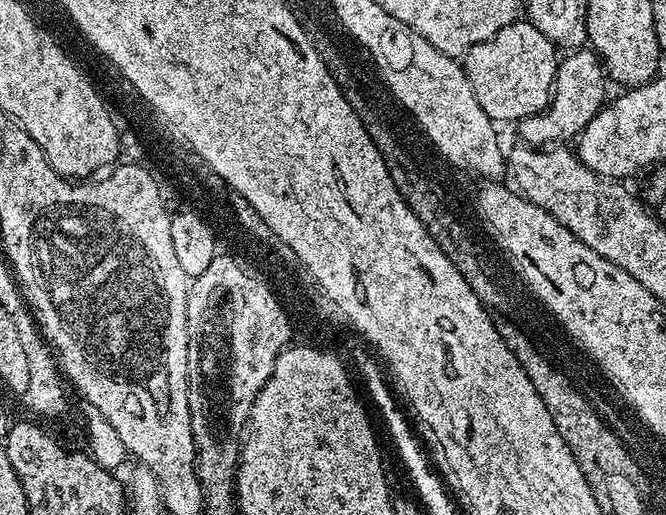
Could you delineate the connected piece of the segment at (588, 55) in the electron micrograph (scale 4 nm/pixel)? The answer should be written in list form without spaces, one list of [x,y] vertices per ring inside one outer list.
[[[580,50],[567,56],[570,57],[565,61],[563,59],[557,67],[556,87],[553,89],[553,100],[547,112],[517,121],[516,128],[521,138],[528,143],[525,145],[529,147],[542,148],[577,137],[607,103],[608,76],[595,51]]]

